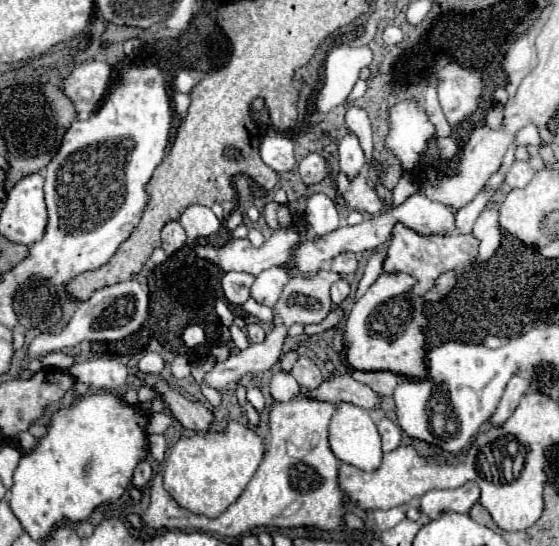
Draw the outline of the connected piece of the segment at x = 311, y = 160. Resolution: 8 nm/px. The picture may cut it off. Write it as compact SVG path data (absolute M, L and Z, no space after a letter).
M308 154L300 166L298 166L298 172L300 172L300 178L304 180L306 186L310 184L318 184L322 178L328 176L328 168L326 168L326 162L320 154Z

